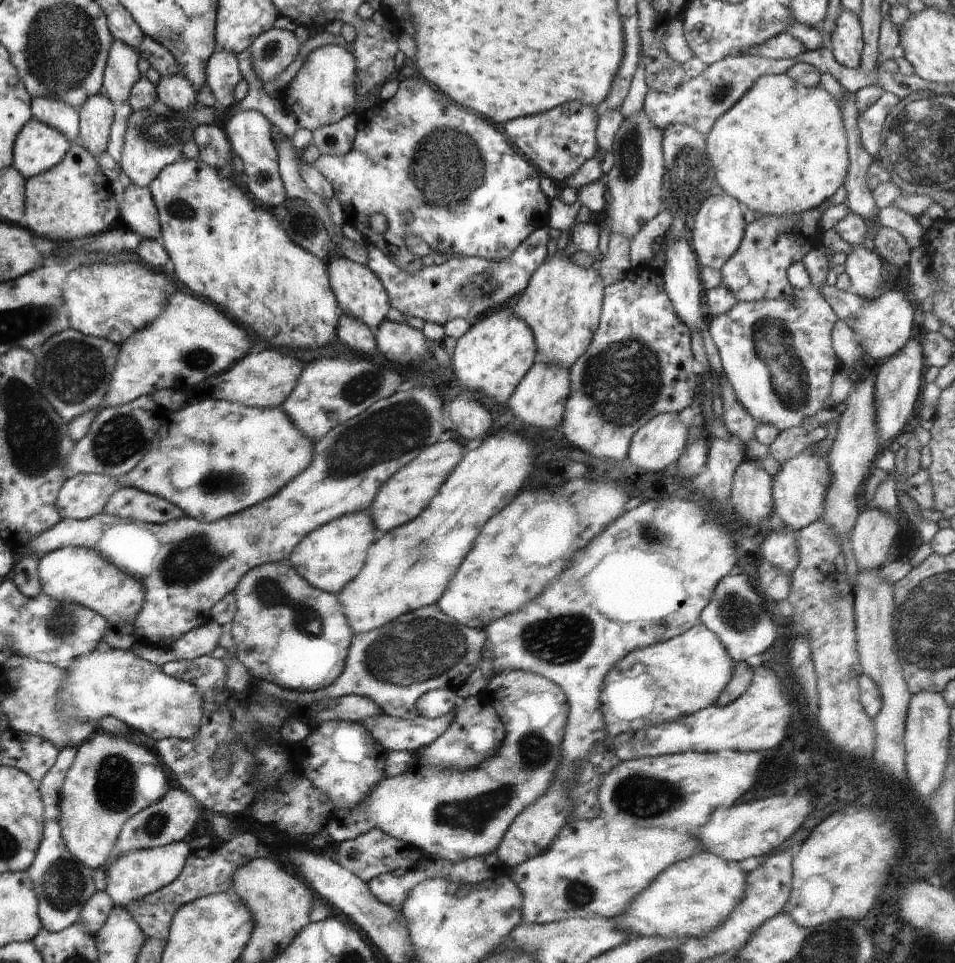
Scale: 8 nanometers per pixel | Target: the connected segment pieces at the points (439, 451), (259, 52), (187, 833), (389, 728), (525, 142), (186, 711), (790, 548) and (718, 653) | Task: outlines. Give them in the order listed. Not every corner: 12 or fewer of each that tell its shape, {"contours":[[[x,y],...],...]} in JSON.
{"contours":[[[458,438],[423,448],[366,510],[386,533],[416,518],[463,457]],[[272,27],[248,48],[270,82],[299,56],[294,32]],[[186,790],[124,822],[110,859],[189,840],[203,807]],[[454,711],[414,720],[360,720],[387,751],[418,753],[448,730]],[[568,102],[505,122],[508,142],[564,182],[600,151],[602,111]],[[131,649],[64,664],[66,718],[200,735],[204,696]],[[767,529],[762,558],[791,574],[799,559],[796,530]],[[701,622],[602,682],[615,735],[714,705],[735,663]]]}

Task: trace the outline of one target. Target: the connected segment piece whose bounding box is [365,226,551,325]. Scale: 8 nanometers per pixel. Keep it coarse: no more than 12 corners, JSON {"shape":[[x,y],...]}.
{"shape":[[537,226],[502,262],[446,257],[404,272],[367,243],[405,317],[473,325],[524,293],[548,257]]}

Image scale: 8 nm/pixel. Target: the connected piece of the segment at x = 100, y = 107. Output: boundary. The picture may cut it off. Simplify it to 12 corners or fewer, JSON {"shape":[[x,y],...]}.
{"shape":[[90,96],[81,113],[81,146],[107,150],[114,104]]}

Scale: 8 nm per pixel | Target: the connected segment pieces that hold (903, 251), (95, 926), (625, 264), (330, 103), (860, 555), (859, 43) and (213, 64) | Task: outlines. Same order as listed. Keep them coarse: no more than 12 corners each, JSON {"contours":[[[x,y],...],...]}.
{"contours":[[[882,225],[876,248],[883,262],[906,266],[913,251],[898,231]],[[98,891],[85,903],[78,924],[95,937],[106,924],[114,902]],[[611,234],[597,270],[604,286],[631,270],[632,239]],[[328,44],[282,91],[310,131],[354,113],[356,60]],[[882,508],[860,510],[850,531],[859,570],[887,563],[898,527]],[[842,6],[830,49],[838,64],[860,66],[864,46],[858,14]],[[215,50],[206,82],[221,110],[242,80],[236,52]]]}

